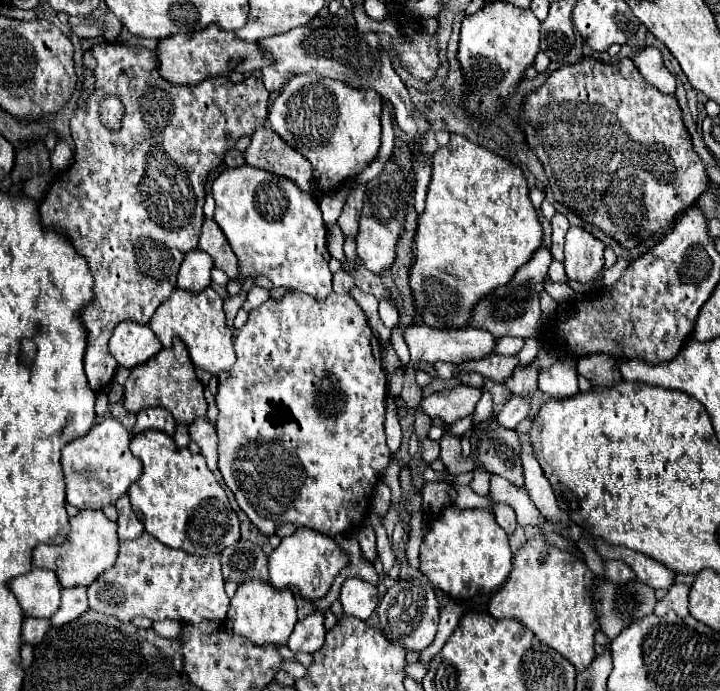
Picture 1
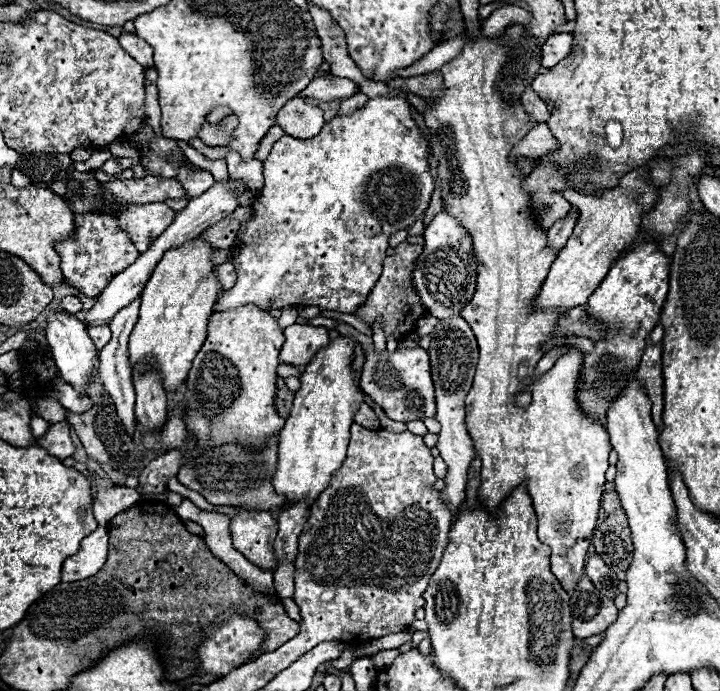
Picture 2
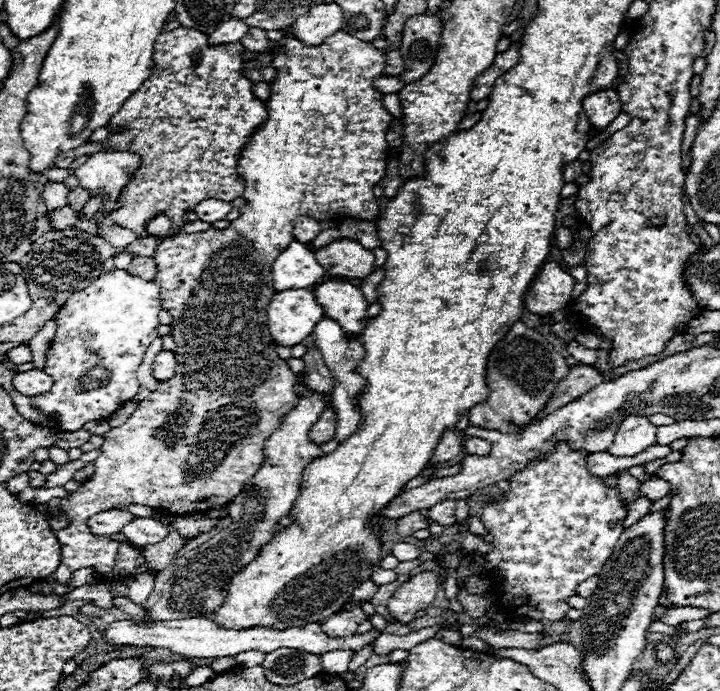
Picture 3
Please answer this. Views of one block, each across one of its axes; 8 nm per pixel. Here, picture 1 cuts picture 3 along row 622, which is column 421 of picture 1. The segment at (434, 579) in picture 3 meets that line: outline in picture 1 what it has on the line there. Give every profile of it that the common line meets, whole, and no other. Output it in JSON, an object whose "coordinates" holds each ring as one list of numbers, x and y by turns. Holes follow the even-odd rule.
{"coordinates":[[454,386,442,392,436,392,420,402,420,408,430,418,442,418,446,424,452,424,460,418,466,418,474,412,476,402,480,400,482,390,472,386]]}

